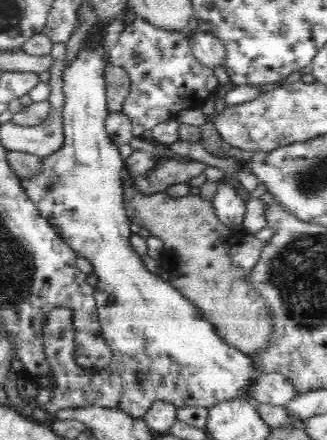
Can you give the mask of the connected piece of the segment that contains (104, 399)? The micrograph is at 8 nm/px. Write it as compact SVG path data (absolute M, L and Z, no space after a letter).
M92 29L92 37L88 41L82 42L83 46L76 55L76 58L64 68L63 71L63 92L65 95L64 103L62 106L61 116L63 117L64 128L64 145L60 149L49 154L41 159L40 173L36 173L34 177L22 177L22 185L24 192L28 194L28 199L32 199L32 203L36 204L36 211L40 212L40 216L48 220L48 223L54 223L56 227L60 227L62 231L62 239L77 253L78 256L86 258L93 267L93 273L98 277L97 284L94 287L94 299L96 300L97 313L101 323L101 337L104 337L106 344L112 351L113 359L111 363L100 371L90 371L80 368L76 364L74 355L76 331L73 325L73 313L68 307L54 307L48 313L42 331L44 333L44 348L47 356L47 361L50 365L51 373L57 382L57 387L54 388L51 401L46 404L43 409L46 413L56 413L62 409L78 409L78 408L106 408L118 409L122 413L132 417L133 420L139 420L146 415L152 405L156 403L172 404L174 408L185 407L213 407L217 402L235 401L235 400L249 400L248 389L253 387L253 384L259 379L260 372L253 365L250 356L244 354L238 349L232 348L230 345L224 343L223 339L216 334L215 325L203 317L201 309L196 307L187 297L184 297L169 281L163 281L162 278L151 273L144 262L140 260L140 254L134 251L131 246L131 232L130 232L130 218L124 208L124 187L122 186L122 173L124 167L124 160L120 156L118 146L116 146L112 139L108 136L105 128L105 119L108 113L108 104L106 104L106 80L104 80L104 69L109 64L109 51L104 48L102 44L101 31L104 29Z

